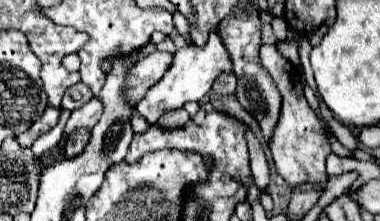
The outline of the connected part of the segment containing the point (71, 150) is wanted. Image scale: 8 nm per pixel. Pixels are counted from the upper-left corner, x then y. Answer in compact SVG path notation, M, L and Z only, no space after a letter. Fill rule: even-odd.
M76 130L76 134L68 136L66 148L64 148L66 158L74 158L76 154L80 154L80 152L86 148L88 138L90 138L90 130Z

